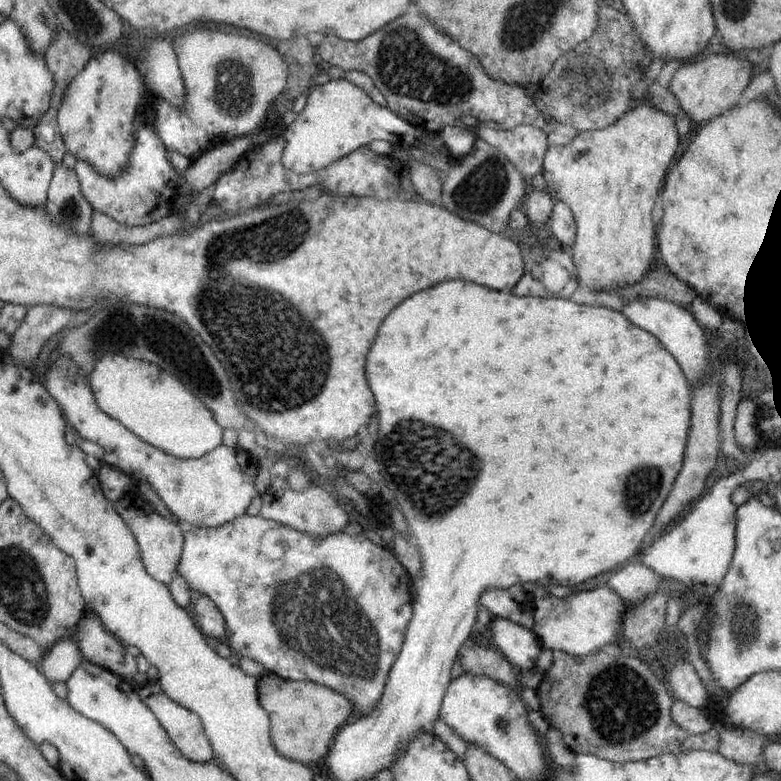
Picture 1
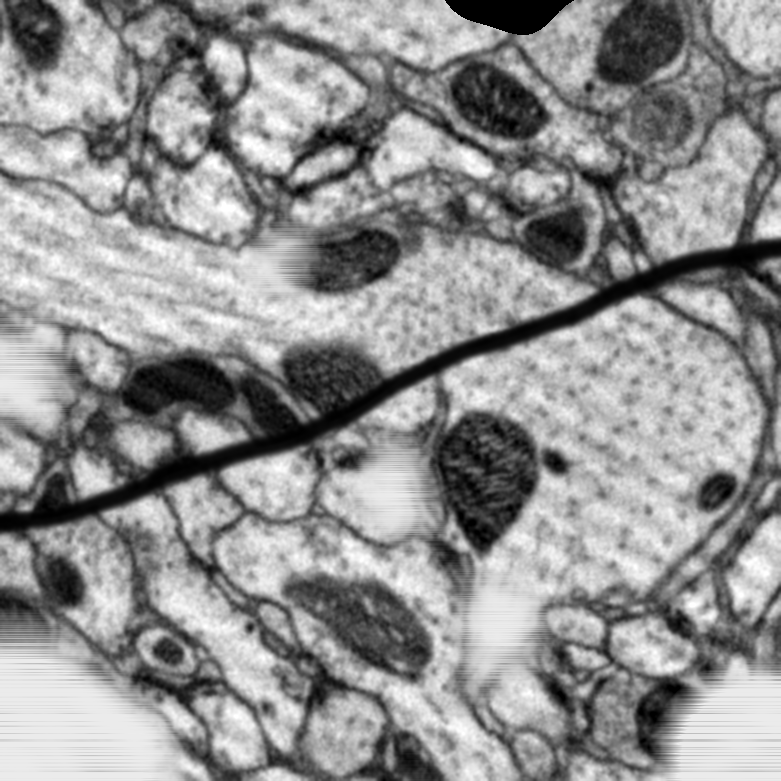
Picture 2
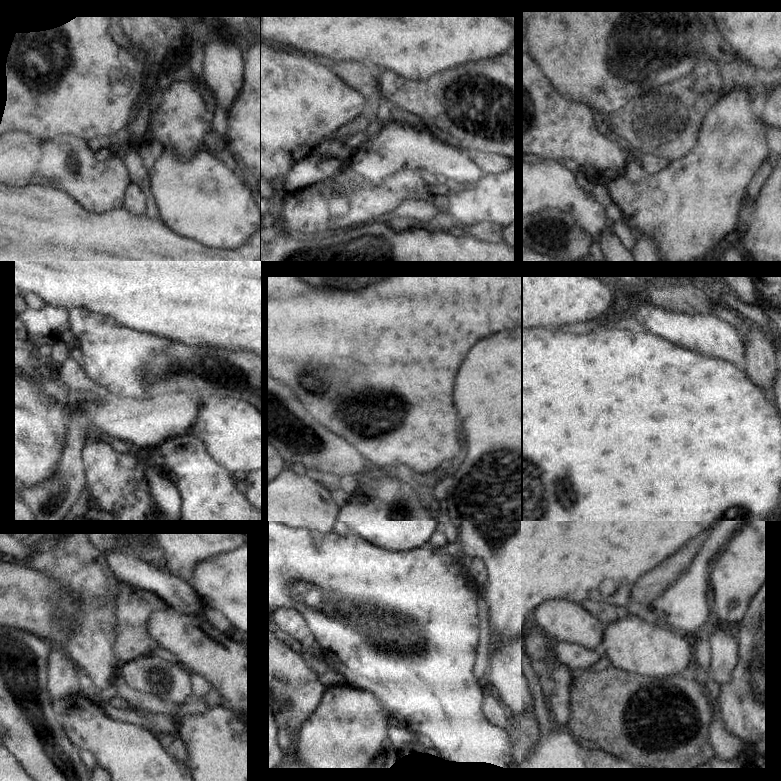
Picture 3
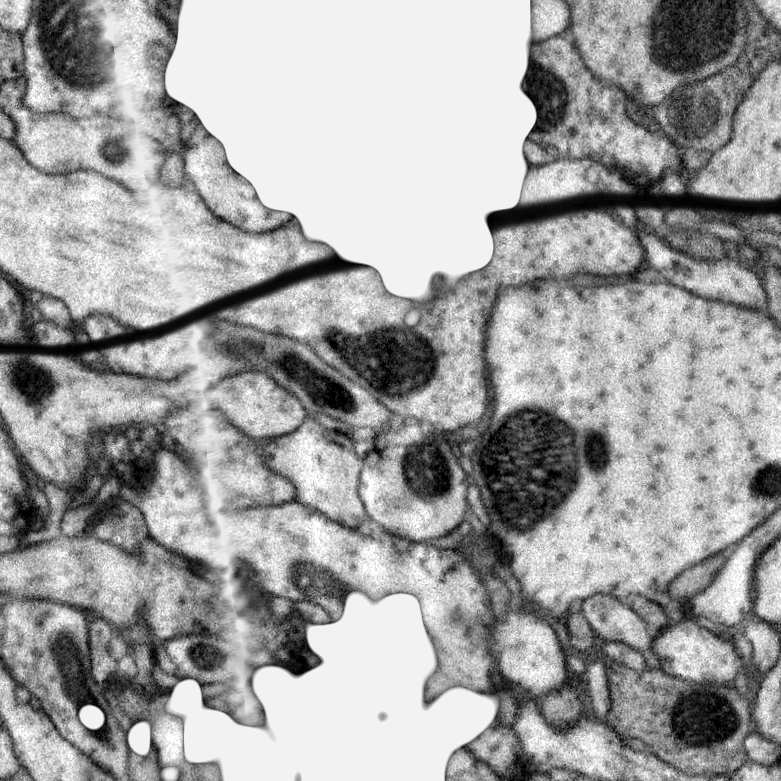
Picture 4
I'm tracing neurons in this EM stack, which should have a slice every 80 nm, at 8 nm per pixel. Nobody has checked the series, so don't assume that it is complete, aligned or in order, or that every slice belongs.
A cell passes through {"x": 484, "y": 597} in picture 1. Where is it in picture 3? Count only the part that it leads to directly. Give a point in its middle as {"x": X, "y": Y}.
{"x": 566, "y": 621}

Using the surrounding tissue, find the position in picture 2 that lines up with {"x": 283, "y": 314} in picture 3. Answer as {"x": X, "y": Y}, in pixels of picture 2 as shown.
{"x": 281, "y": 311}

